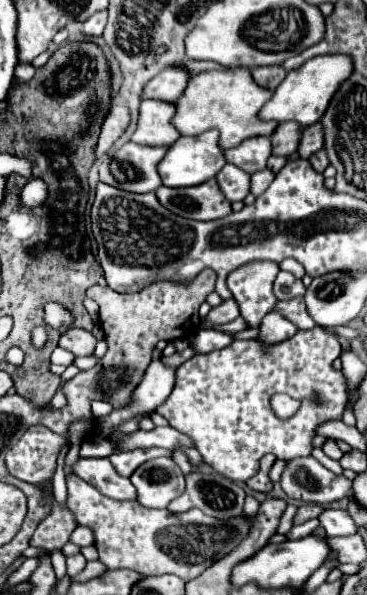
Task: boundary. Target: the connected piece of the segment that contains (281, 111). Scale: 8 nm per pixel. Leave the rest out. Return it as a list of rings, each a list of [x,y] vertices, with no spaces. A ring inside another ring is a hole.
[[[325,54],[325,56],[315,56],[307,64],[291,70],[287,78],[275,88],[273,98],[263,106],[261,118],[263,120],[275,120],[275,122],[287,122],[295,120],[303,128],[311,126],[321,120],[325,114],[333,94],[339,90],[339,86],[351,76],[351,58],[347,54]]]

